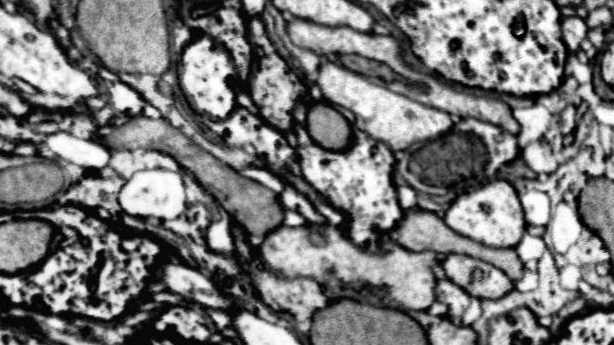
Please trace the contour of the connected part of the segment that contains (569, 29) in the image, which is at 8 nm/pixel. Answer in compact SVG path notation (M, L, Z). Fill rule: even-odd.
M567 17L567 19L563 19L563 23L561 23L561 31L563 31L563 43L565 43L565 47L569 49L569 55L575 55L589 29L587 29L587 25L585 25L583 19Z

